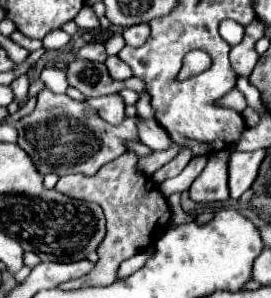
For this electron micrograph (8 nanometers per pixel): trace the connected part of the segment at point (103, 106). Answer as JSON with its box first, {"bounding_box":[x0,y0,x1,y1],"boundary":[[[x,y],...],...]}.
{"bounding_box":[84,94,124,124],"boundary":[[[110,94],[110,96],[102,96],[102,98],[90,98],[84,100],[92,110],[96,110],[96,114],[110,124],[120,124],[124,120],[124,100],[118,94]]]}

